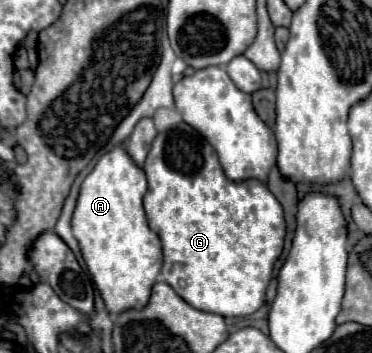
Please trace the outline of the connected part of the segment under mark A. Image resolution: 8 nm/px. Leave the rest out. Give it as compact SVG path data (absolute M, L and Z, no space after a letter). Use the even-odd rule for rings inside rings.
M114 145L110 153L102 155L80 185L72 215L72 233L80 243L88 273L110 313L142 309L162 267L160 237L148 227L142 207L144 193L146 173L132 161L124 145Z

